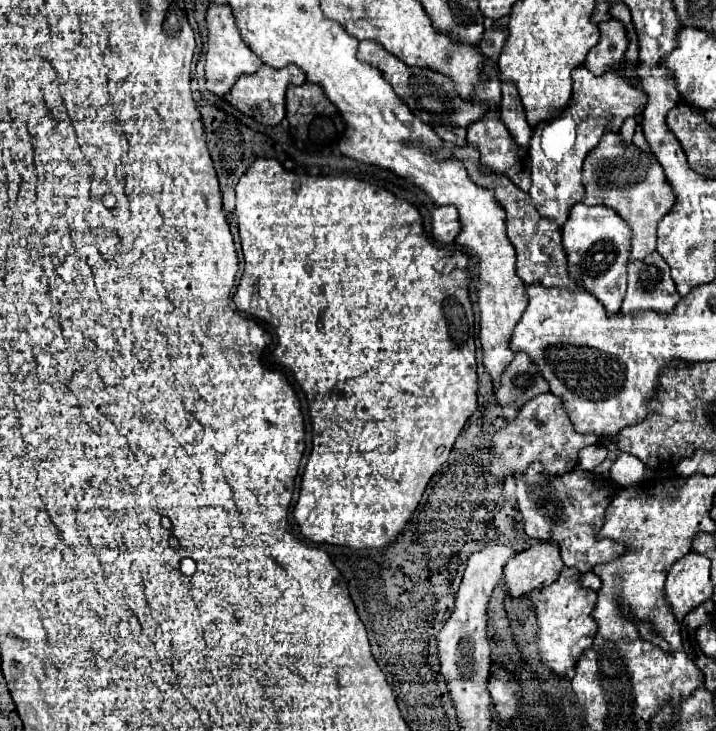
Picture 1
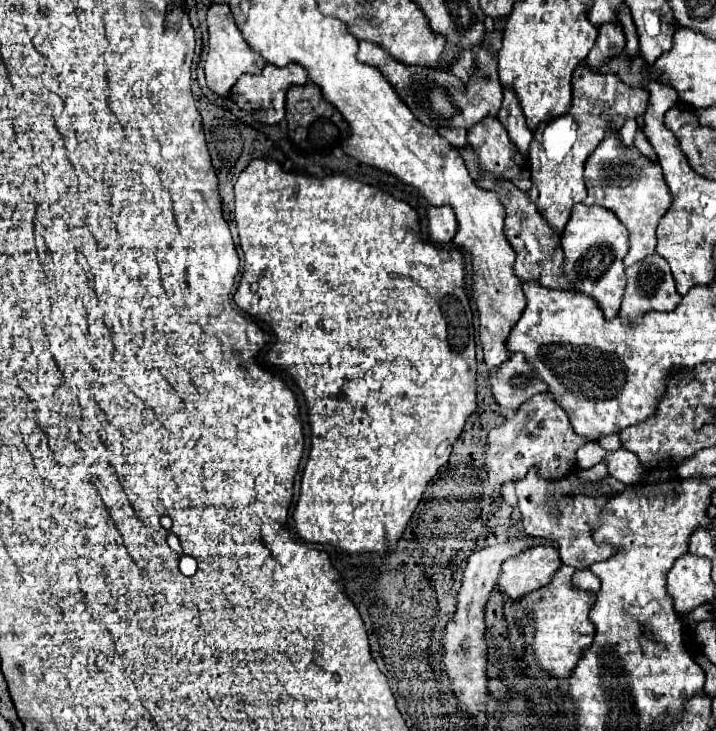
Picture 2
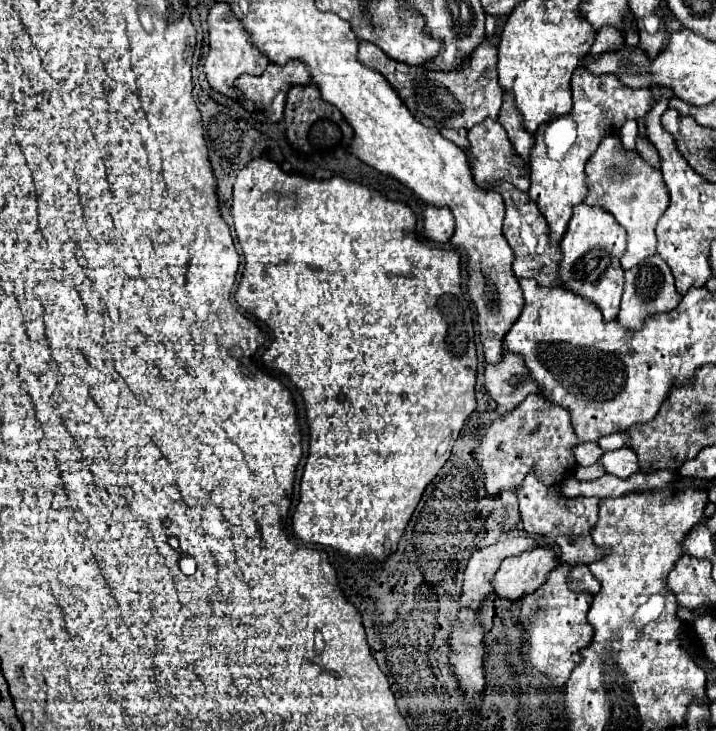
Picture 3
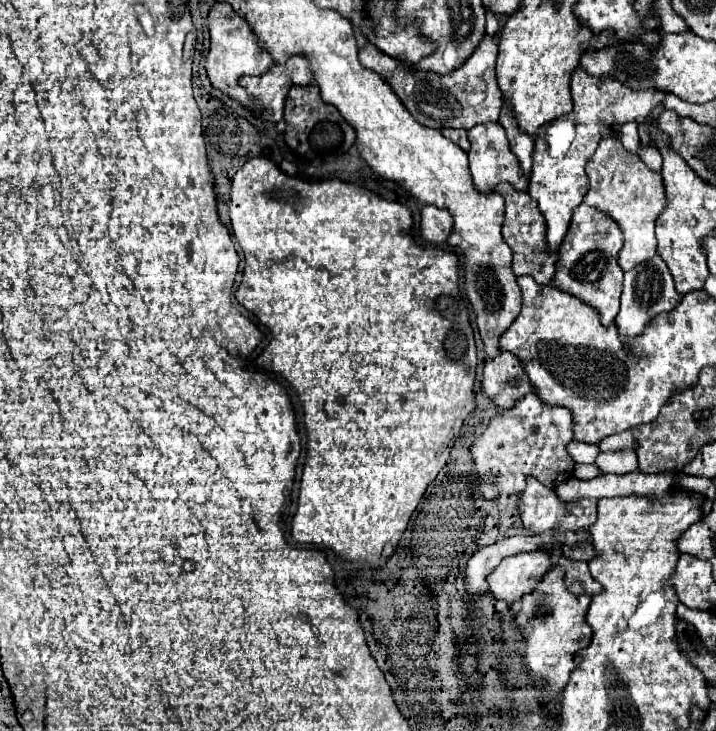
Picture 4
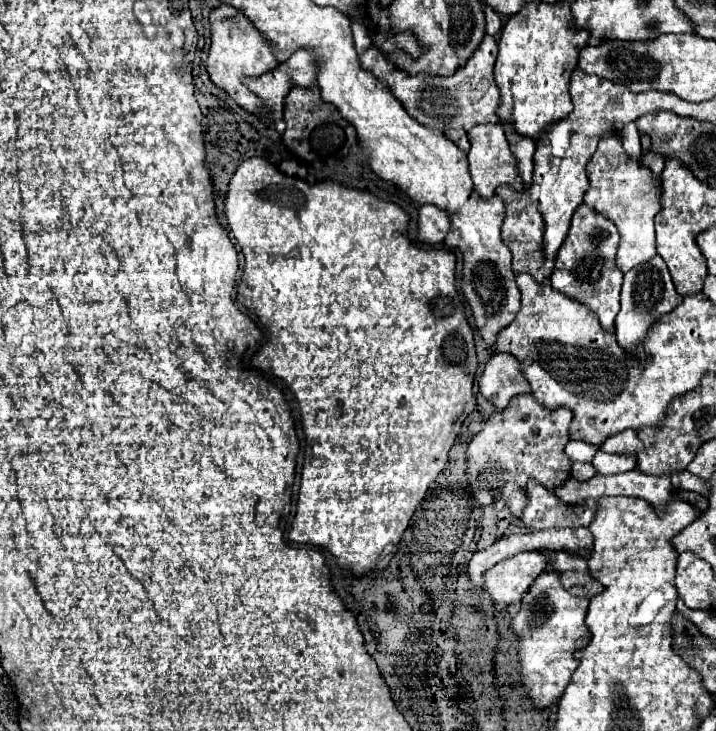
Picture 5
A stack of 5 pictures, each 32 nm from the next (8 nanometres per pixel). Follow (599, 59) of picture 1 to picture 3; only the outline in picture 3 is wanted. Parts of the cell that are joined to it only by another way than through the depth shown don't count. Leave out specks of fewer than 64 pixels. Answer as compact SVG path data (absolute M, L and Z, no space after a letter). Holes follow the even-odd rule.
M600 28L596 42L590 50L590 58L600 58L604 52L616 52L616 48L620 48L624 44L624 36L620 36L620 32L616 32L616 28Z

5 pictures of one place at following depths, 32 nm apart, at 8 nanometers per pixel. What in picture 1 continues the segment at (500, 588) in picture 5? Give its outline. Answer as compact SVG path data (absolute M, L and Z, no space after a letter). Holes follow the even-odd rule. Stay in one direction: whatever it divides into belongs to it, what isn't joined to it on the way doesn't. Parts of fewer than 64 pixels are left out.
M538 542L518 552L504 568L504 586L510 596L526 596L536 588L548 586L558 580L562 572L560 548L550 542Z

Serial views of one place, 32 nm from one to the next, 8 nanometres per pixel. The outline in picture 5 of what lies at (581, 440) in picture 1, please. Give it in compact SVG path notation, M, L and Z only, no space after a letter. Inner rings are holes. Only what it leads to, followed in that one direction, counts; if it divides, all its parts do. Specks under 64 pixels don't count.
M522 394L512 398L510 406L494 416L484 424L484 430L474 436L474 440L468 446L468 480L472 486L472 496L478 504L492 504L498 500L504 500L510 506L510 512L514 516L520 516L526 506L526 482L528 478L534 478L536 482L544 484L548 490L558 488L570 478L572 460L566 456L564 446L570 440L570 420L572 412L568 408L546 408L534 400L530 394Z

